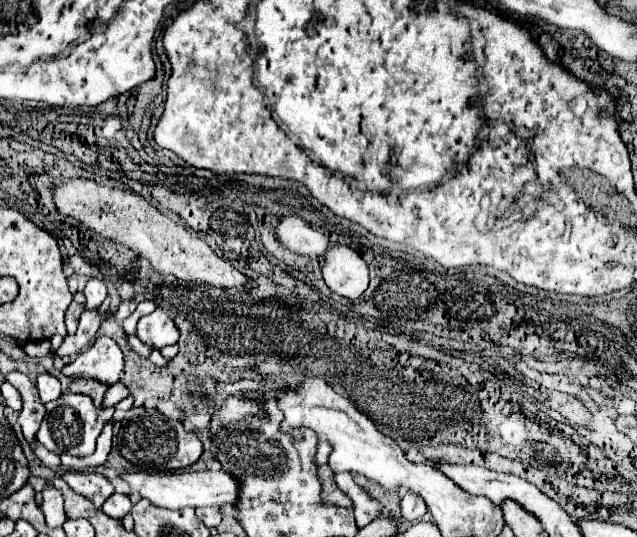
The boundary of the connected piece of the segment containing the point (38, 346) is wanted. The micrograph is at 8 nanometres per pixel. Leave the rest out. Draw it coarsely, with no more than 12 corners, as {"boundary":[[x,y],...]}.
{"boundary":[[49,341],[27,343],[23,351],[29,357],[43,357],[49,351]]}

